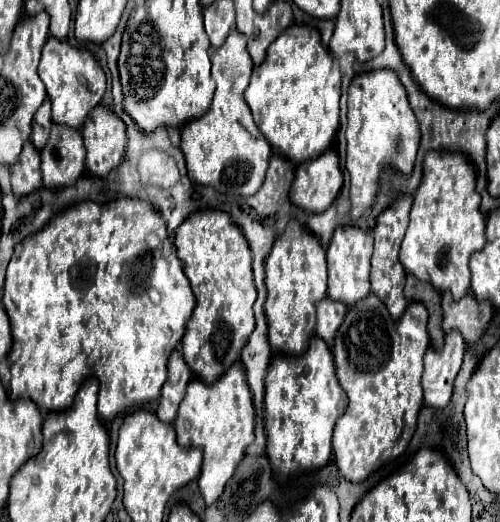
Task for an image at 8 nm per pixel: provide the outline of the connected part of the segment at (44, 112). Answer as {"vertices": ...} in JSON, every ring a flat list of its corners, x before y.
{"vertices":[[45,99,45,103,39,107,39,111,35,113,33,117,33,135,31,135,31,143,35,149,43,149,47,139,49,139,49,133,51,133,51,127,53,127,53,121,51,121,51,103,49,99]]}

